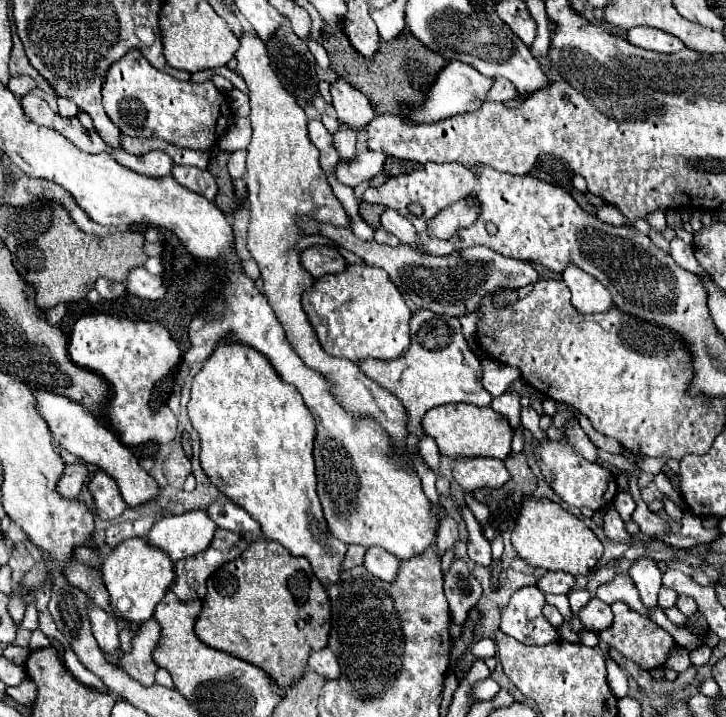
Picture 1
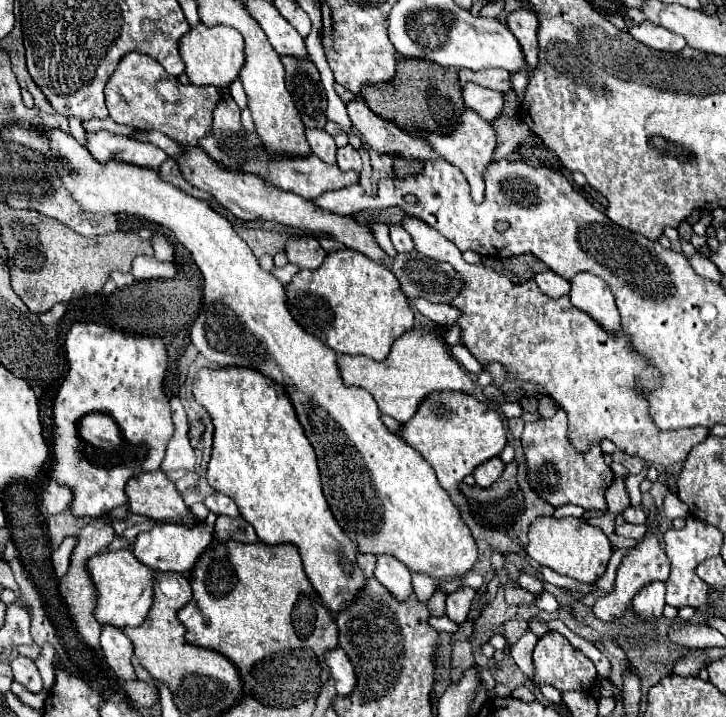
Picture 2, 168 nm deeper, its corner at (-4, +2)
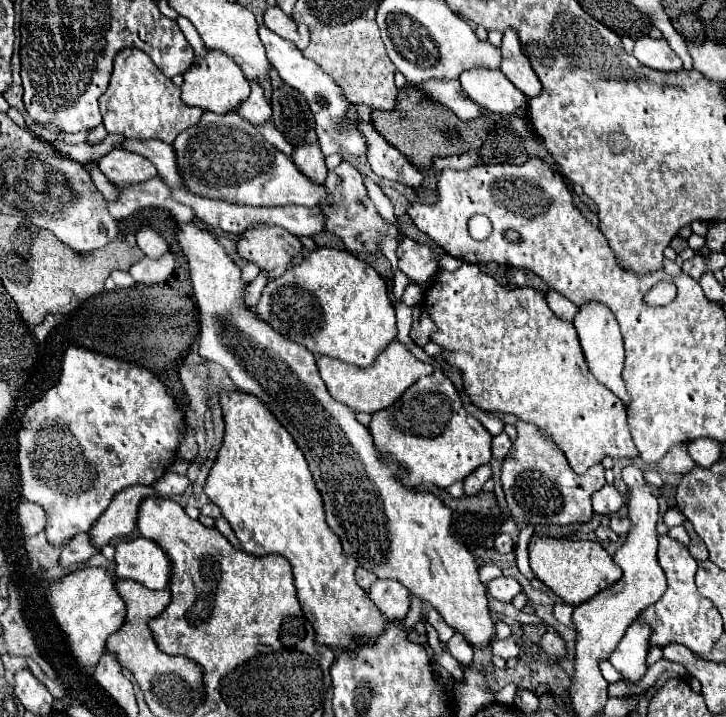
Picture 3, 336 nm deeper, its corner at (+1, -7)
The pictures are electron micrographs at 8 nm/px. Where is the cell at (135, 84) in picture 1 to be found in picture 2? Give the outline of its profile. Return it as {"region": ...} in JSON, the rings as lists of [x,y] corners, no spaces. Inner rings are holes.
{"region":[[[128,52],[116,72],[110,76],[106,88],[106,106],[110,110],[110,118],[118,124],[130,124],[142,130],[158,130],[168,138],[198,146],[198,142],[212,128],[212,112],[220,102],[220,90],[212,86],[194,86],[182,84],[178,78],[172,78],[154,58],[146,54]]]}

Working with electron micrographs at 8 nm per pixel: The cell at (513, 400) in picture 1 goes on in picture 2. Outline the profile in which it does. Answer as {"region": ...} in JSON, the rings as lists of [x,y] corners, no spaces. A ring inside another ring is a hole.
{"region":[[[558,408],[554,418],[536,424],[526,424],[522,432],[522,446],[528,464],[530,486],[552,506],[576,504],[584,510],[606,510],[606,488],[612,484],[614,474],[604,464],[598,444],[586,452],[578,452],[568,438],[568,414]]]}

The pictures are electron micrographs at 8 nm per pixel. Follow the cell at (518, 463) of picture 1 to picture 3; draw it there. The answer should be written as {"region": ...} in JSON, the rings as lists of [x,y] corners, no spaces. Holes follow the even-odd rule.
{"region":[[[435,489],[435,495],[453,511],[451,533],[465,543],[469,549],[473,547],[489,547],[491,541],[499,535],[499,527],[503,517],[497,507],[497,499],[493,493],[477,493],[473,497],[451,497],[445,489]]]}

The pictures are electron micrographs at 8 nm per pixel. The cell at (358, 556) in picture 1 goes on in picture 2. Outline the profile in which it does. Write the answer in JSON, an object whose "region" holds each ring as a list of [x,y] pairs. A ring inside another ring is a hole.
{"region":[[[358,552],[358,568],[364,572],[366,578],[372,576],[374,564],[376,564],[376,556],[374,554],[362,554],[362,552]]]}

